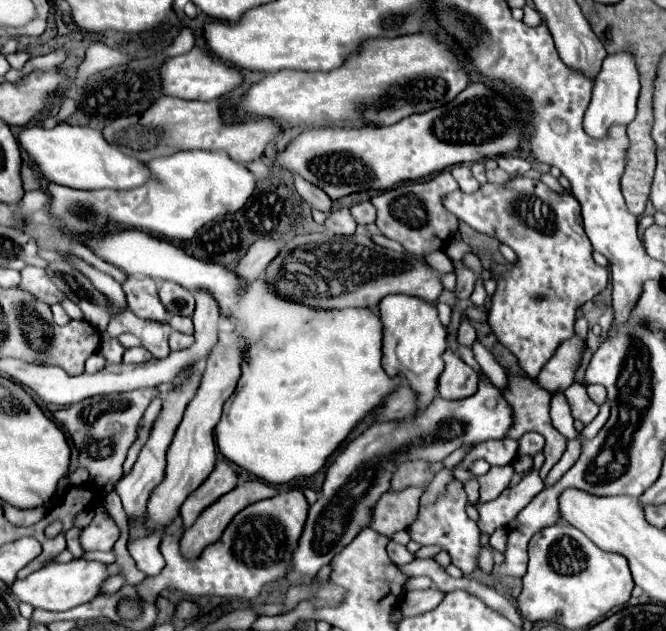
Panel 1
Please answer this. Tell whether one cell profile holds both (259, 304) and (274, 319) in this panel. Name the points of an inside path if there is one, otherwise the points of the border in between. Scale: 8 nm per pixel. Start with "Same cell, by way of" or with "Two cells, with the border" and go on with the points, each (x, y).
Same cell, by way of (266, 313)

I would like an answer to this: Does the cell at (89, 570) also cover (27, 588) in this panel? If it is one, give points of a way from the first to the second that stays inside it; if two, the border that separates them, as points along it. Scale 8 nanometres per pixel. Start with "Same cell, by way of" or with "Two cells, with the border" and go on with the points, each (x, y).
Same cell, by way of (58, 578)

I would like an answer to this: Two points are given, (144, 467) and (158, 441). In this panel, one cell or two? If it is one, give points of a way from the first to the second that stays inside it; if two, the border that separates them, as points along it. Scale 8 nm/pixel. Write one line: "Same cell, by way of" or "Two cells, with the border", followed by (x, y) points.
Same cell, by way of (158, 464)

